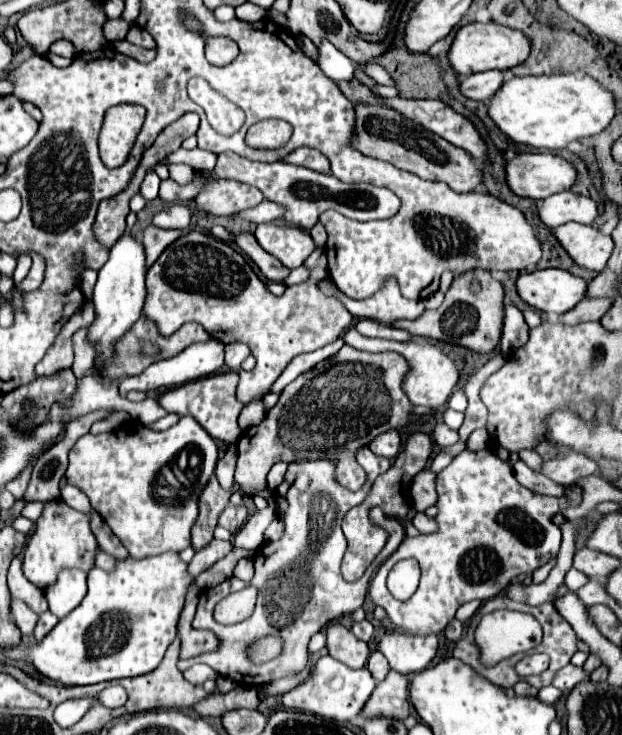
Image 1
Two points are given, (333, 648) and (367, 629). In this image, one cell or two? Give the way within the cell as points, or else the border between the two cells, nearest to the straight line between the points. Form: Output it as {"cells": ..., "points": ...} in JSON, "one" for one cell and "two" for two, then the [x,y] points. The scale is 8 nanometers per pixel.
{"cells":"two","points":[[349,626],[352,631],[352,634],[354,634],[354,636],[356,636],[358,640],[363,640],[364,642],[370,643]]}

